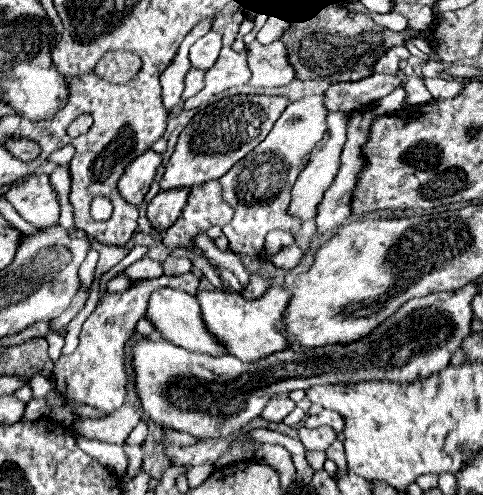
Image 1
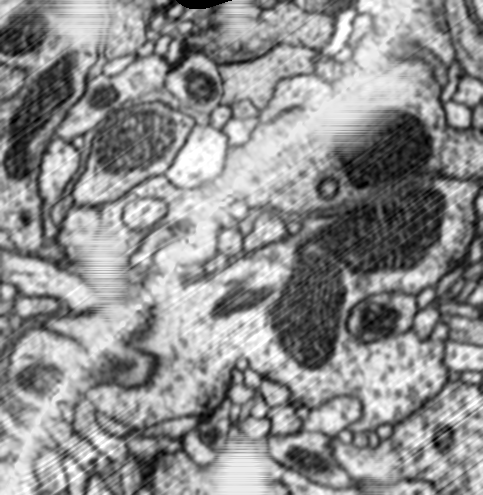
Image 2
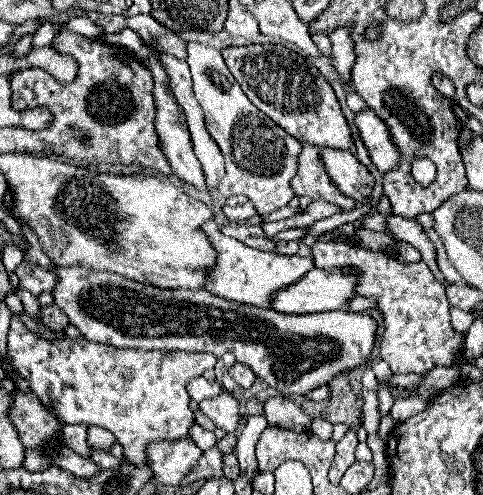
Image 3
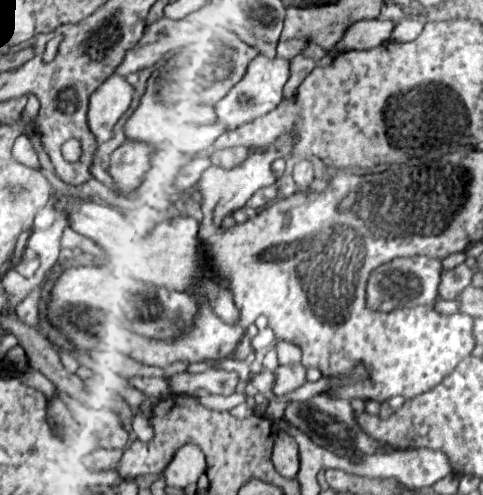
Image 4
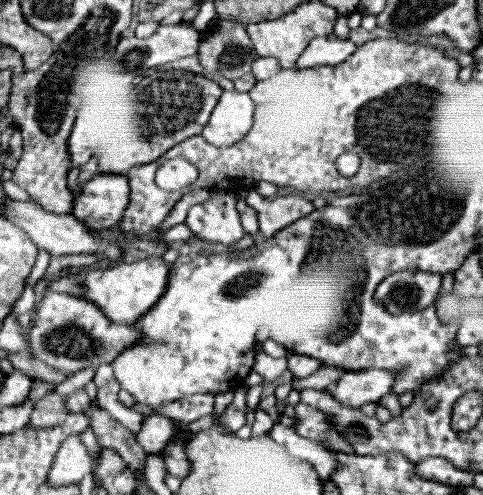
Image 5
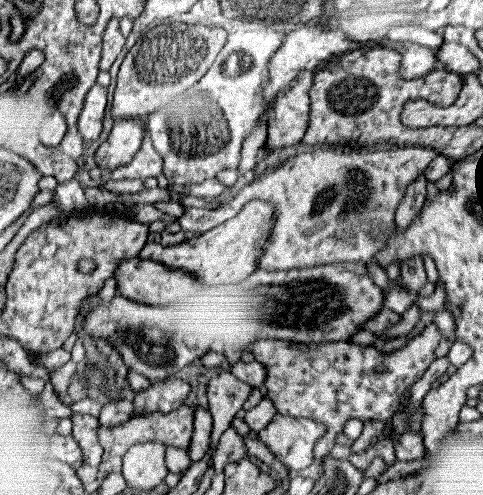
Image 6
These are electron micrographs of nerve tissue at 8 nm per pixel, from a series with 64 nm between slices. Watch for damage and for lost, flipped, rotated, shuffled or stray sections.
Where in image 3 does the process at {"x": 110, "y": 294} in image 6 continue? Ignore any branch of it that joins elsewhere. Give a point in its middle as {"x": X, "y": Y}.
{"x": 359, "y": 303}

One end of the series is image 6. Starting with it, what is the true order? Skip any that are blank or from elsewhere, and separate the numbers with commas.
6, 3, 1, 4, 2, 5

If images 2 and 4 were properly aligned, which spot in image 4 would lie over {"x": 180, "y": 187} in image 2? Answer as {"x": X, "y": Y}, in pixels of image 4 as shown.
{"x": 232, "y": 119}

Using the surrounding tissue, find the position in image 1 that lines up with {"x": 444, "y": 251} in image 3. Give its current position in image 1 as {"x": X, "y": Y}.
{"x": 85, "y": 279}

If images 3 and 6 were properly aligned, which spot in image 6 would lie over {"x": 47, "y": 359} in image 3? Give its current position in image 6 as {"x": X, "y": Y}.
{"x": 399, "y": 359}

